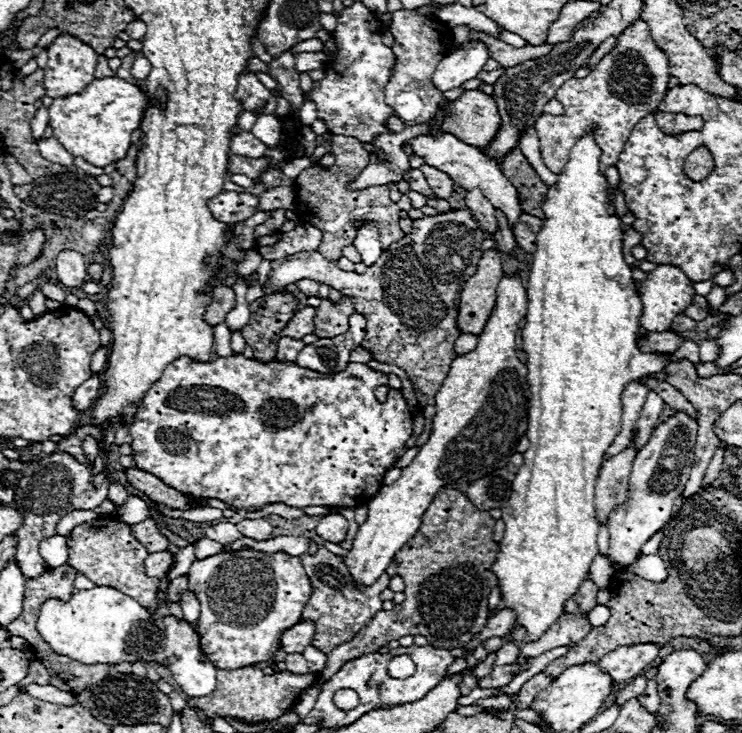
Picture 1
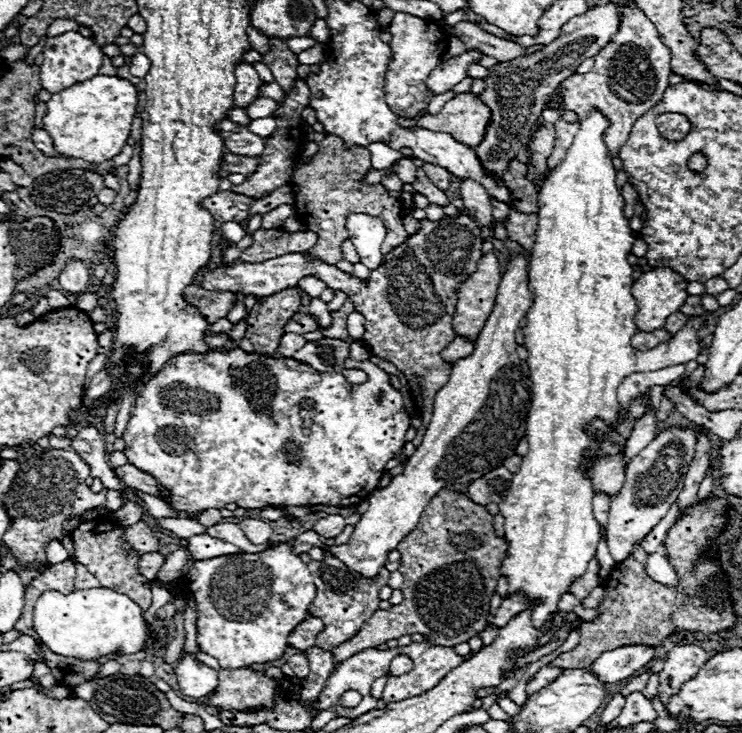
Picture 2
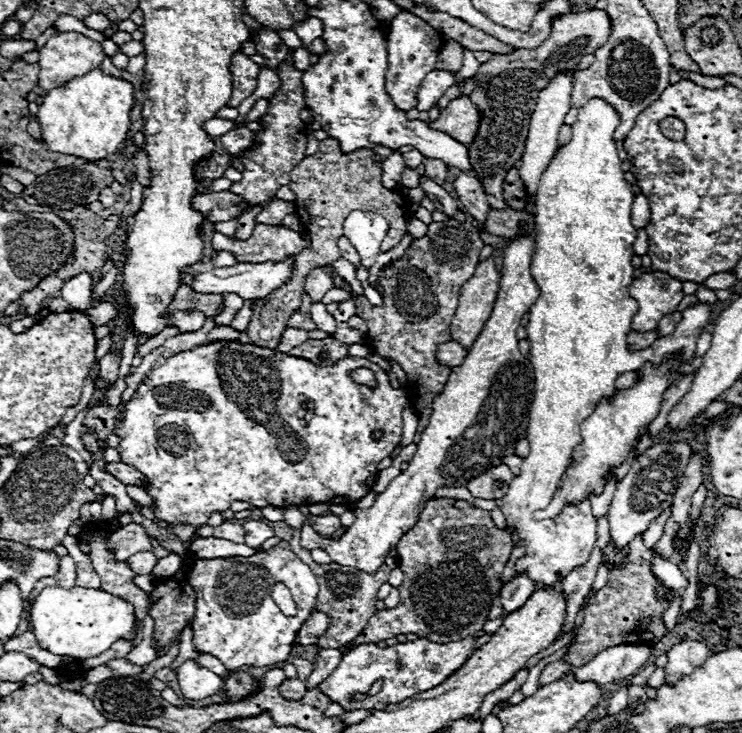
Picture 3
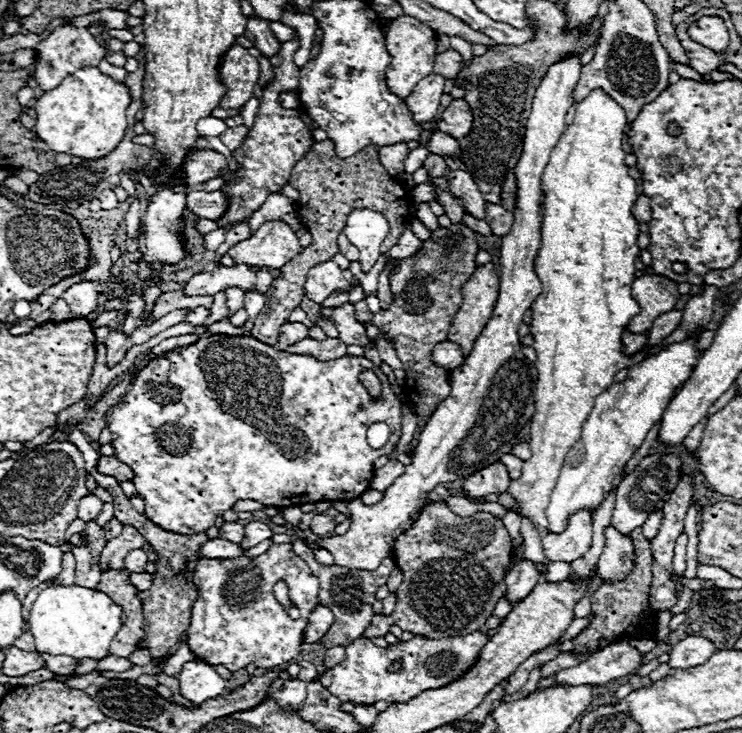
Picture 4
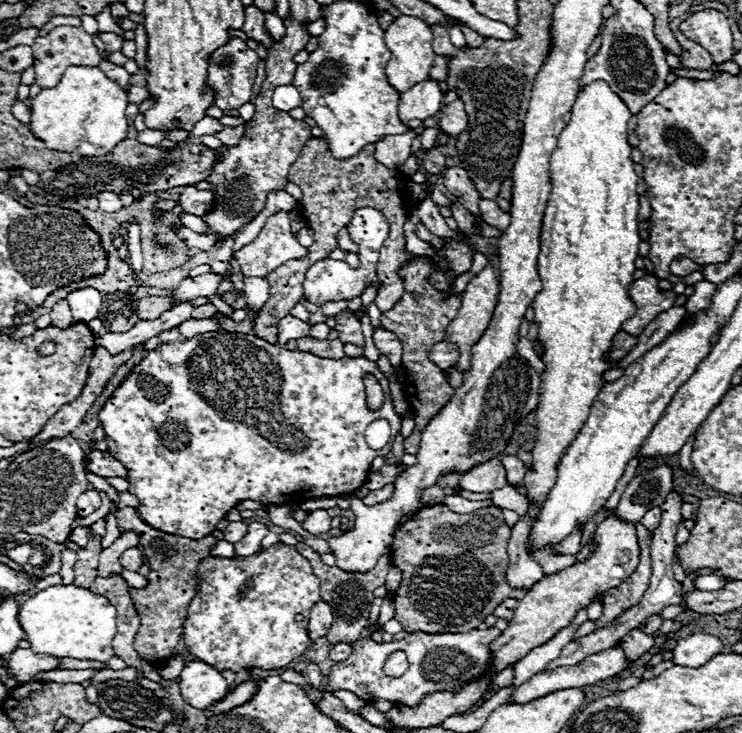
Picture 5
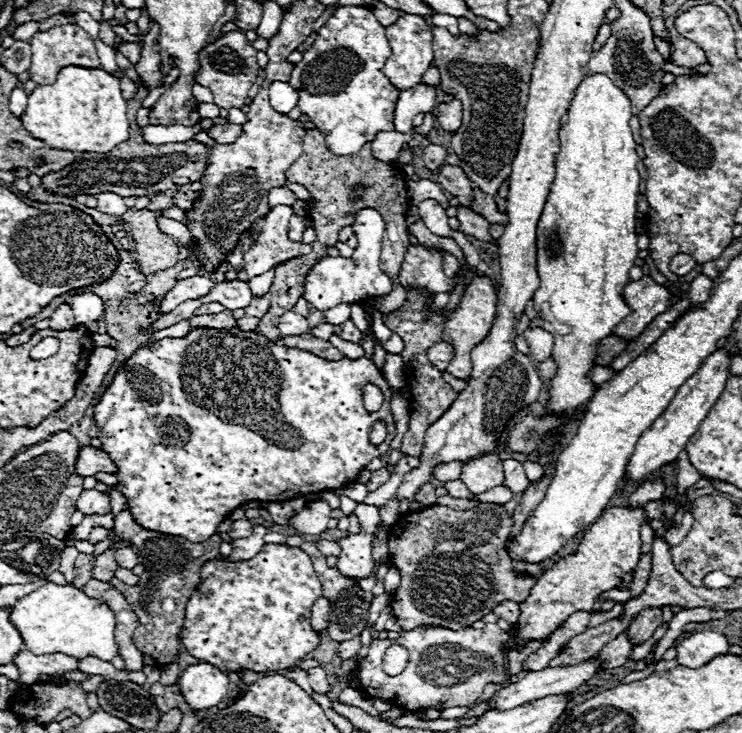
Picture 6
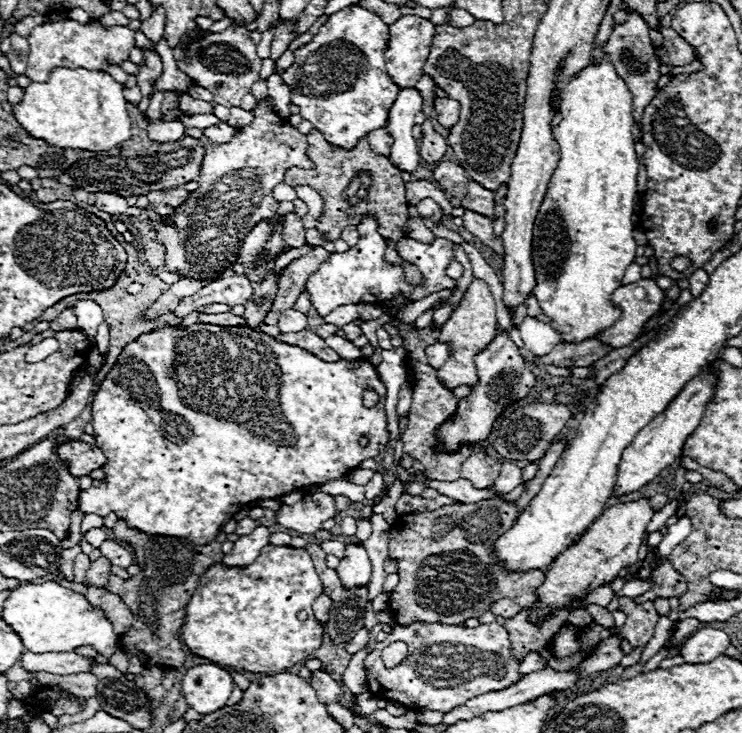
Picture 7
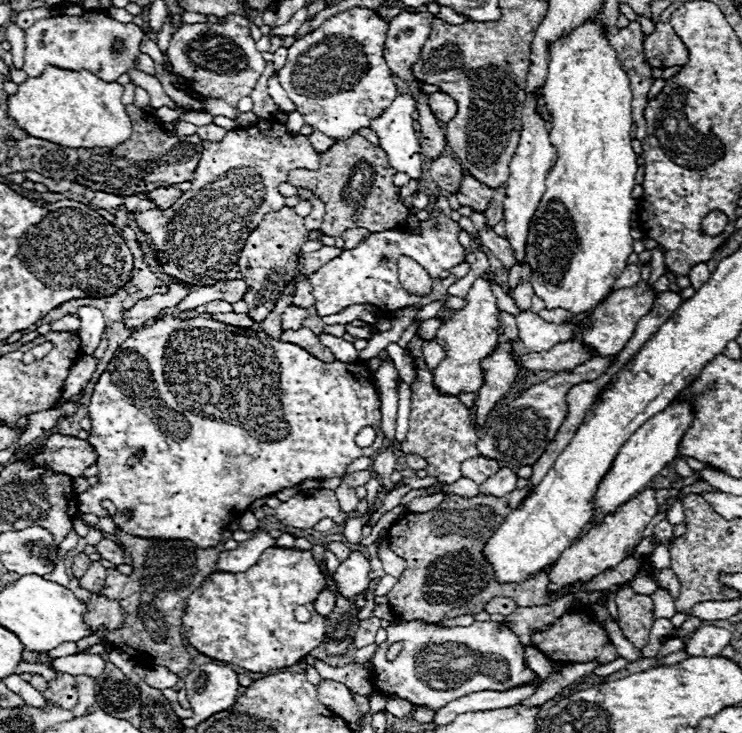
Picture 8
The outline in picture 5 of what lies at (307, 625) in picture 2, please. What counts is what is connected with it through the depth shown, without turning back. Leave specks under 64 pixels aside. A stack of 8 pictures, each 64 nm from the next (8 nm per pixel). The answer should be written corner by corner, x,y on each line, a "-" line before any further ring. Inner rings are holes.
324,600
316,602
316,606
314,606
312,612
310,612
308,636
312,636
312,640
316,640
316,638
320,638
320,636
326,636
328,628
332,626
332,620
334,620
334,618
332,618
330,606
328,606

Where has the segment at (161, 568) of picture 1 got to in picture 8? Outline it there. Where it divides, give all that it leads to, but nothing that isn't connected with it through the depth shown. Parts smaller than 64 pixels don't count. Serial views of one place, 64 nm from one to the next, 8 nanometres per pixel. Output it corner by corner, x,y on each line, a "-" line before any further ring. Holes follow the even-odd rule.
110,538
100,540
94,548
100,552
102,560
108,560
108,562
112,562
112,564
126,564
126,560
128,560
126,554
122,552
122,548
120,548
114,540
110,540

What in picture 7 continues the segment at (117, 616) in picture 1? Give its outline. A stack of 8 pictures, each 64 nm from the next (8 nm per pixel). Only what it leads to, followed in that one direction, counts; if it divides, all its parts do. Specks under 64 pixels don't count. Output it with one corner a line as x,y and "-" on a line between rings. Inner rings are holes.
56,582
20,584
20,588
6,600
2,618
22,638
26,650
34,654
74,652
80,646
92,646
100,656
110,658
120,648
118,636
112,632
112,622
104,616
104,612
94,608
84,594
-
200,664
182,676
182,694
188,706
200,714
222,708
232,688
232,676
218,664

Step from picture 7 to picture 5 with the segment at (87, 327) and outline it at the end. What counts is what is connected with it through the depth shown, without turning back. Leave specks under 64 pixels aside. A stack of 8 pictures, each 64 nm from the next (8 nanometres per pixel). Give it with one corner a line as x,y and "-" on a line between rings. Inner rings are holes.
92,286
70,292
66,296
66,300
70,304
70,310
72,310
76,322
90,322
90,320
98,318
98,314
102,312
102,306
104,306
100,292

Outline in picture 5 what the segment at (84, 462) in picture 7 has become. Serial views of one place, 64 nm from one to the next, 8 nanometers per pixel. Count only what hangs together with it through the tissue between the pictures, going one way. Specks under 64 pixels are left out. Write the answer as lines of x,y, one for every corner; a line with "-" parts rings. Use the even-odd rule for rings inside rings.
98,450
90,452
88,470
102,478
114,478
114,476
124,478
126,476
126,468
116,458
112,458
108,452
98,452

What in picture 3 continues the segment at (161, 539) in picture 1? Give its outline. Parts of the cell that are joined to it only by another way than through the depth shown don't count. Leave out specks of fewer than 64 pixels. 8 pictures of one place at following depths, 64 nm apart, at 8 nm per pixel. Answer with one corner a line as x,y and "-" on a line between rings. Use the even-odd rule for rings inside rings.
132,522
112,534
110,548
116,552
116,560
128,560
128,556
134,556
136,552
152,550
152,542
144,528

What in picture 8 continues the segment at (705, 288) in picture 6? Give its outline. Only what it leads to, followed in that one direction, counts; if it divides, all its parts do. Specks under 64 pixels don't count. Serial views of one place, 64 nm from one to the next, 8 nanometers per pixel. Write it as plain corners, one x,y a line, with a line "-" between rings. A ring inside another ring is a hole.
696,264
696,266
690,270
688,278
690,278
690,286
698,290
700,286
704,286
704,284
708,282
708,278
710,278
710,270
708,270
706,264

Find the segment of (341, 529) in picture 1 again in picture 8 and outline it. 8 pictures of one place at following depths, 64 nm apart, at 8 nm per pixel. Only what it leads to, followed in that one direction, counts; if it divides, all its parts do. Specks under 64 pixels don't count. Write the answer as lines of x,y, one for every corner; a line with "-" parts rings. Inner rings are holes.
304,490
292,500
282,502
280,508
276,508
276,518
282,526
310,530
322,518
332,518
342,526
346,514
340,510
332,490

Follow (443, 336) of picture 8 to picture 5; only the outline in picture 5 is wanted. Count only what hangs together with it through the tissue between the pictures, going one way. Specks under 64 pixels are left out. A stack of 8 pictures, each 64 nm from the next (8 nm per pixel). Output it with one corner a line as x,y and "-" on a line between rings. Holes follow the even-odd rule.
488,264
484,270
480,270
466,286
466,290
462,292
462,306
456,314
456,318
448,324
448,330
444,334
446,342
454,342
460,350
460,360
456,364
456,370
464,372
470,368
470,348
476,344
476,340
484,334
484,330
488,328
488,322
494,314
494,306
496,306
496,298
498,298
498,278
494,274
494,268

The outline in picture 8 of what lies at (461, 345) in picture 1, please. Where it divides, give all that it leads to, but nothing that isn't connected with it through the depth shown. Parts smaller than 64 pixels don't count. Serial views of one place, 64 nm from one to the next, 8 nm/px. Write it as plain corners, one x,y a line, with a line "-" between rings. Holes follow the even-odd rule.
430,340
430,342
426,342
424,344
424,348
422,348
422,354
424,354
424,362
426,362
426,366
432,370
432,368
436,368
442,360
444,360
444,348
440,346
440,344
436,344
434,340

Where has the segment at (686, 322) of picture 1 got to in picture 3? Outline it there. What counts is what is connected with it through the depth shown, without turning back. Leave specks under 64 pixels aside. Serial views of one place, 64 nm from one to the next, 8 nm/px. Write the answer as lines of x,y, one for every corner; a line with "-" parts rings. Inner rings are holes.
672,312
672,314
664,316
664,318
660,320
660,324
658,324
658,332
660,332
662,336
672,334
672,332
676,330
676,326
680,324
680,320
682,320
682,312

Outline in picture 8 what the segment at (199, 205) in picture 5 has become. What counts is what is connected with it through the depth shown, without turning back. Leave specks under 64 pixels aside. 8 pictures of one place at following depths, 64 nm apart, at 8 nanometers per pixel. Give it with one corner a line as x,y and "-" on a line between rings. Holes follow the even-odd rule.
162,186
150,194
154,196
154,202
164,210
164,208
170,208
182,196
182,190
178,190
176,186

